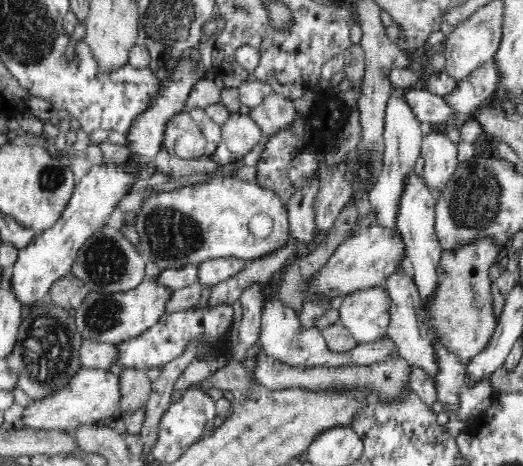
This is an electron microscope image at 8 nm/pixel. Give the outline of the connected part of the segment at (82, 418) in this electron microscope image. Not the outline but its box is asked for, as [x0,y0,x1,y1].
[23,368,122,431]

